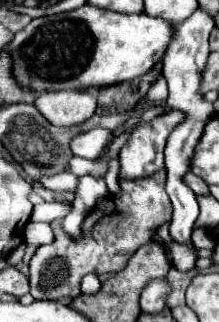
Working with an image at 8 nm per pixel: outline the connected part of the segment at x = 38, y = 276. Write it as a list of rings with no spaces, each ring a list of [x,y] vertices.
[[[165,170],[155,172],[153,176],[147,178],[139,178],[139,180],[123,180],[121,182],[121,194],[119,196],[109,196],[101,206],[97,206],[81,224],[81,238],[69,238],[63,228],[61,228],[61,220],[51,222],[53,230],[55,230],[55,240],[51,244],[39,246],[35,256],[29,262],[29,270],[31,270],[31,296],[35,300],[59,300],[59,298],[77,298],[81,294],[81,280],[85,274],[89,272],[97,272],[97,274],[115,274],[119,270],[123,270],[123,266],[127,264],[127,258],[139,248],[145,246],[147,242],[151,242],[151,232],[161,226],[163,222],[169,222],[171,218],[171,202],[167,198],[165,192]]]

